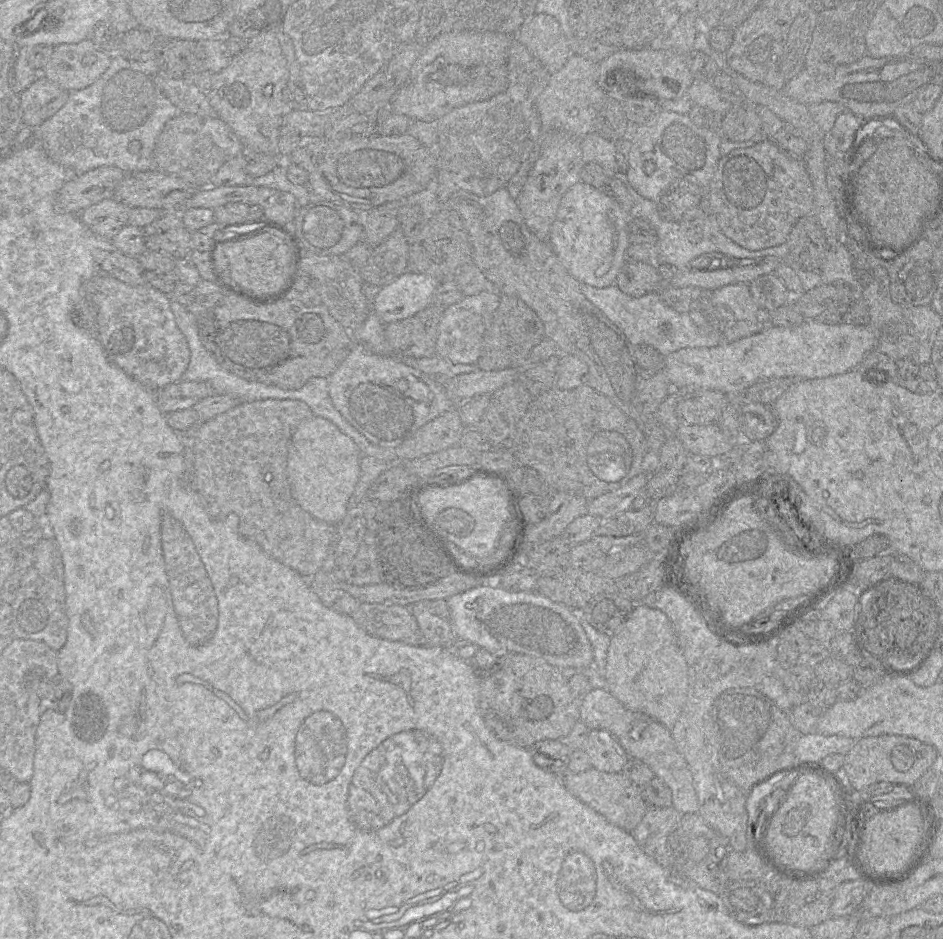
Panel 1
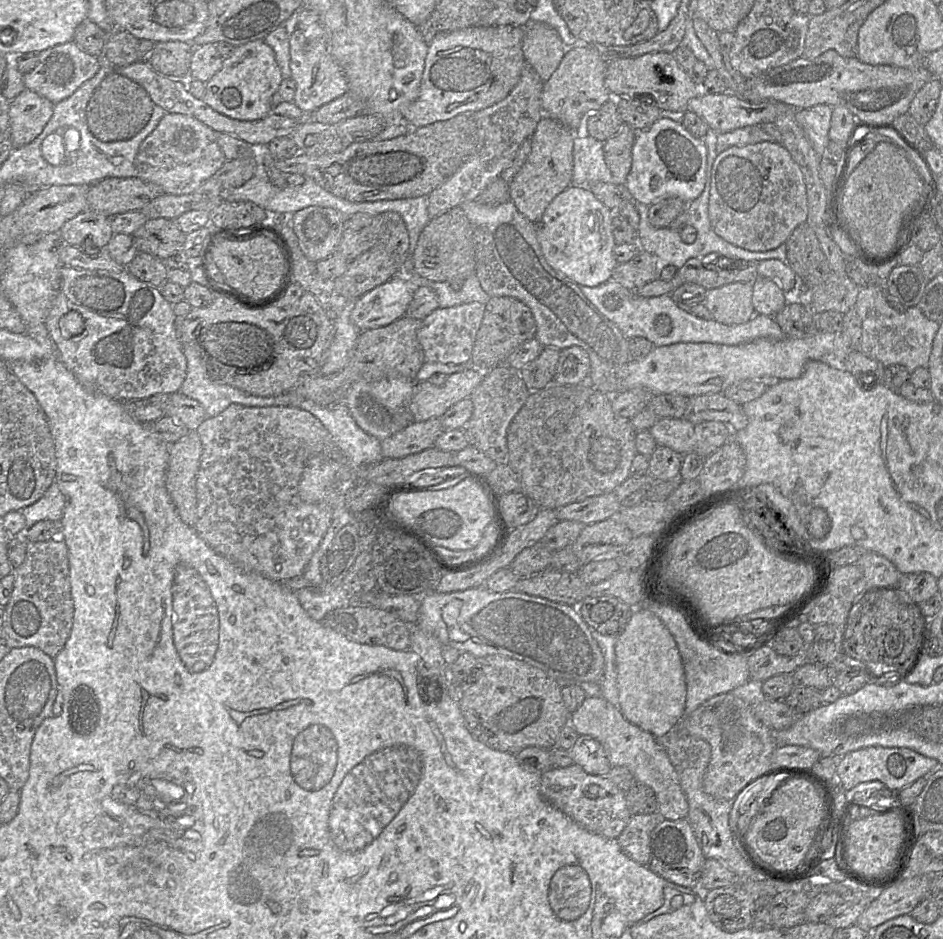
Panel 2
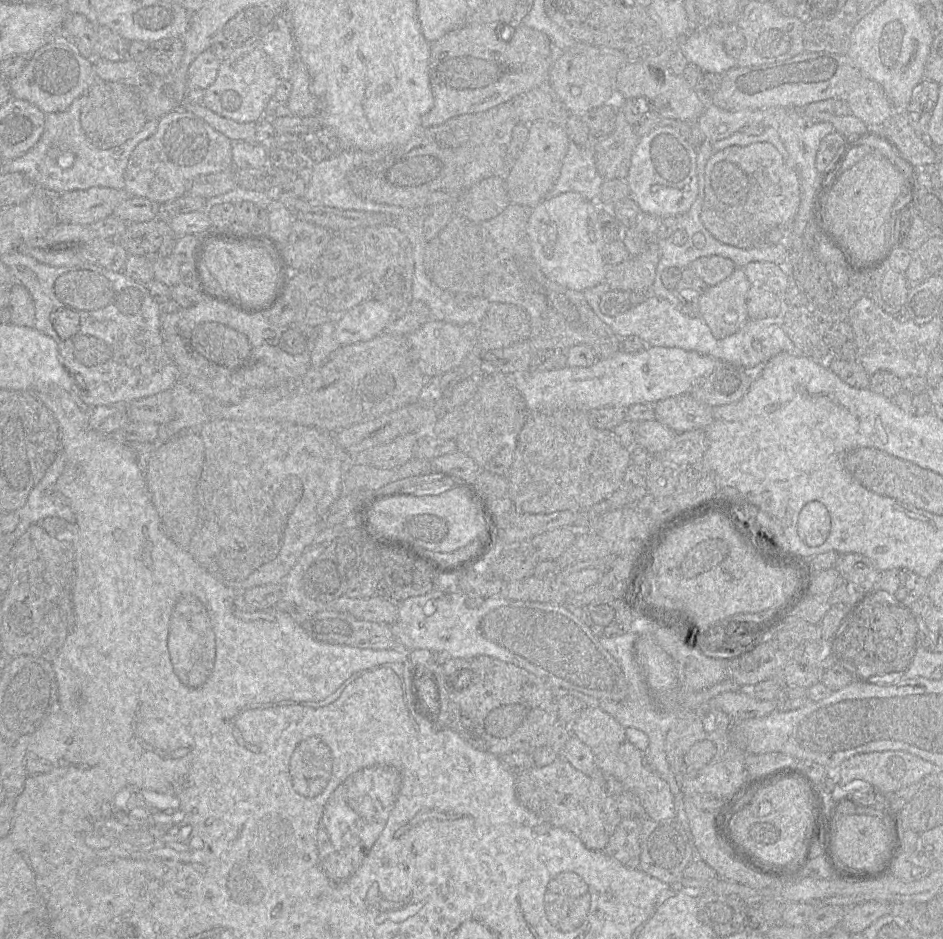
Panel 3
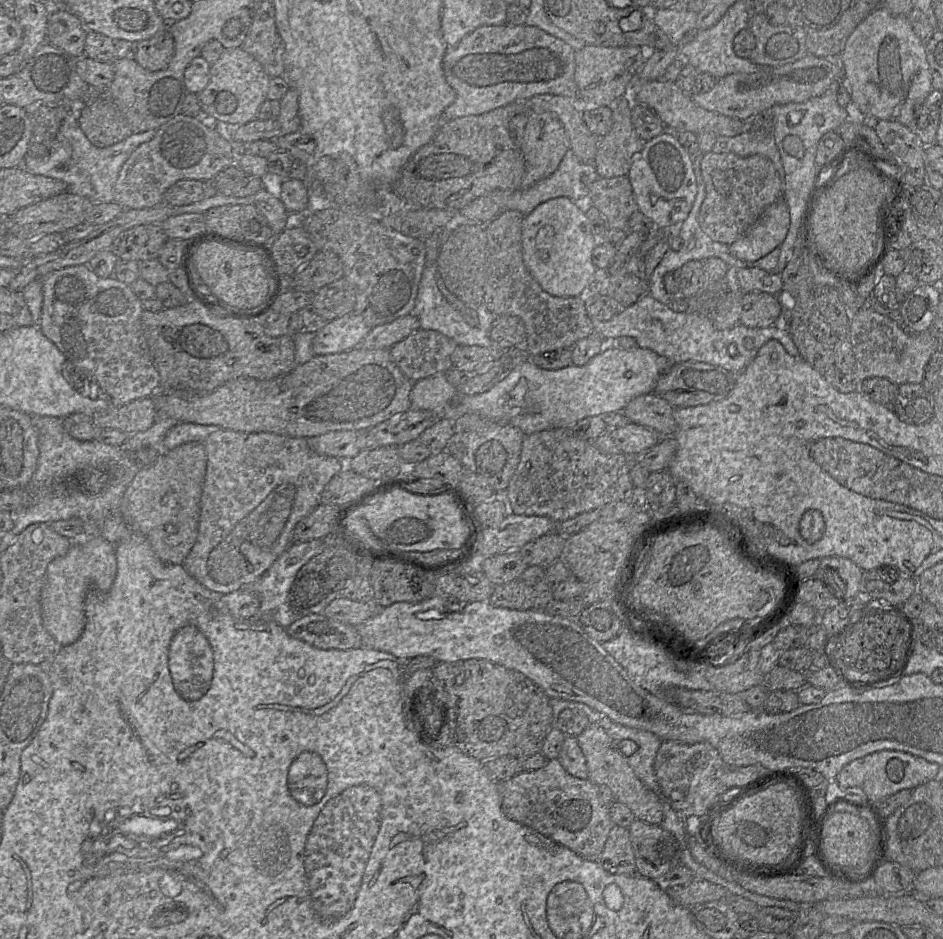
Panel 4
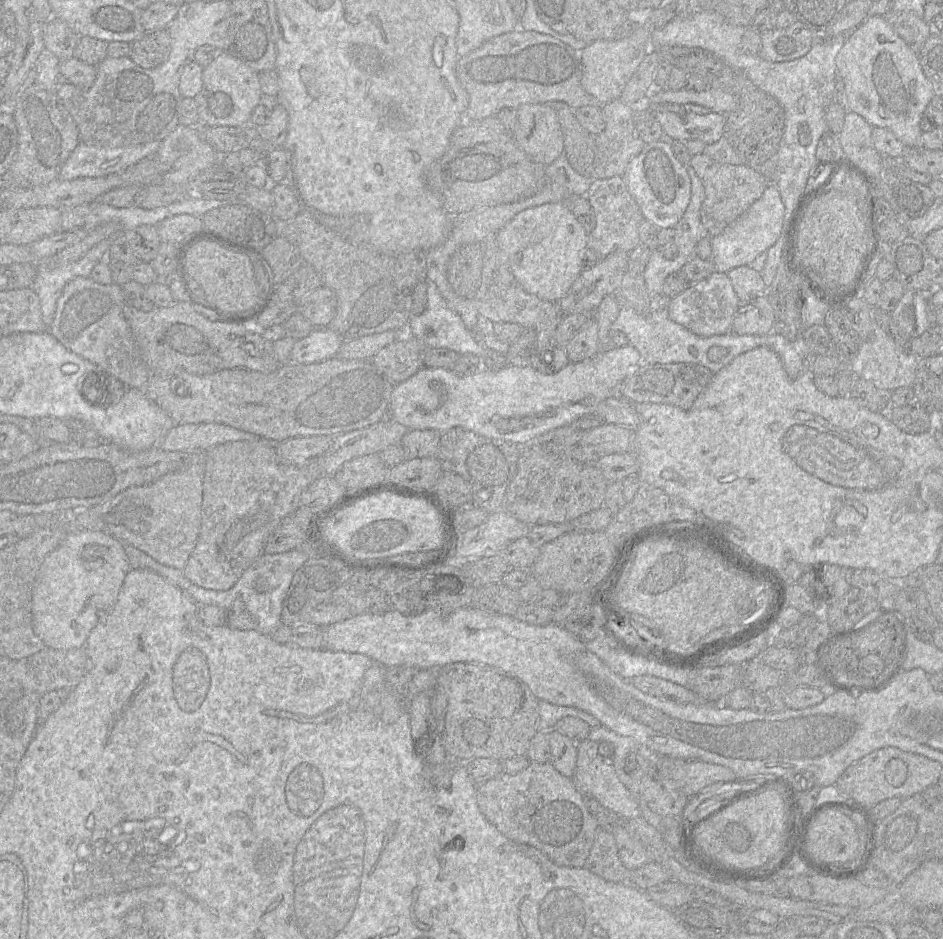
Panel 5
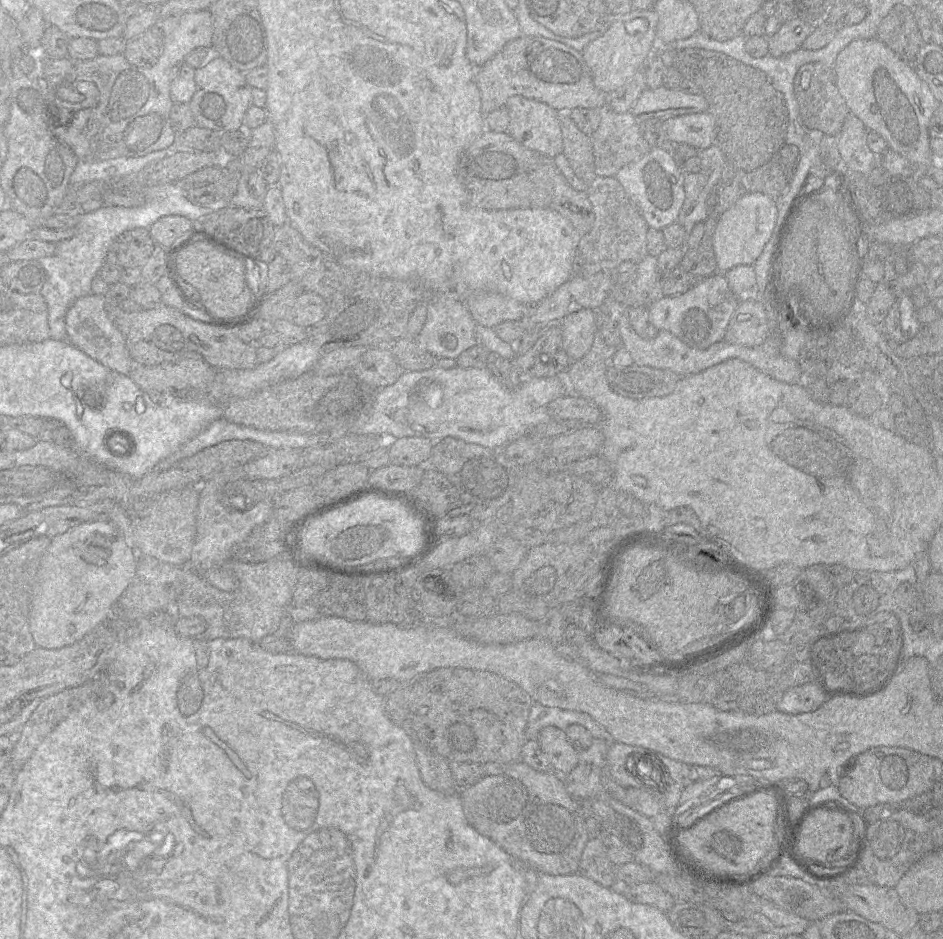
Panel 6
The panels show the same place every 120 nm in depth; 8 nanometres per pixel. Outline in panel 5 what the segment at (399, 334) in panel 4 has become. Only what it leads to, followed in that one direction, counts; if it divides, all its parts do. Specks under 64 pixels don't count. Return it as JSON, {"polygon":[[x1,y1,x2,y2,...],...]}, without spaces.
{"polygon":[[388,330,345,341,334,357,346,360,369,360,384,347,395,342,396,330]]}

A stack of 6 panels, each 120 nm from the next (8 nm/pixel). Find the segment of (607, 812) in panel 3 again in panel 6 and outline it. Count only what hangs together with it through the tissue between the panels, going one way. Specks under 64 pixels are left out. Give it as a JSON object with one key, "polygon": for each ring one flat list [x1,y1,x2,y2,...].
{"polygon":[[521,760,506,764,508,768,503,774,484,776,477,783,458,791,468,824,536,870,550,875,578,873,580,859,590,836,585,819,576,811,575,799,566,789,564,778,557,772,537,771]]}

